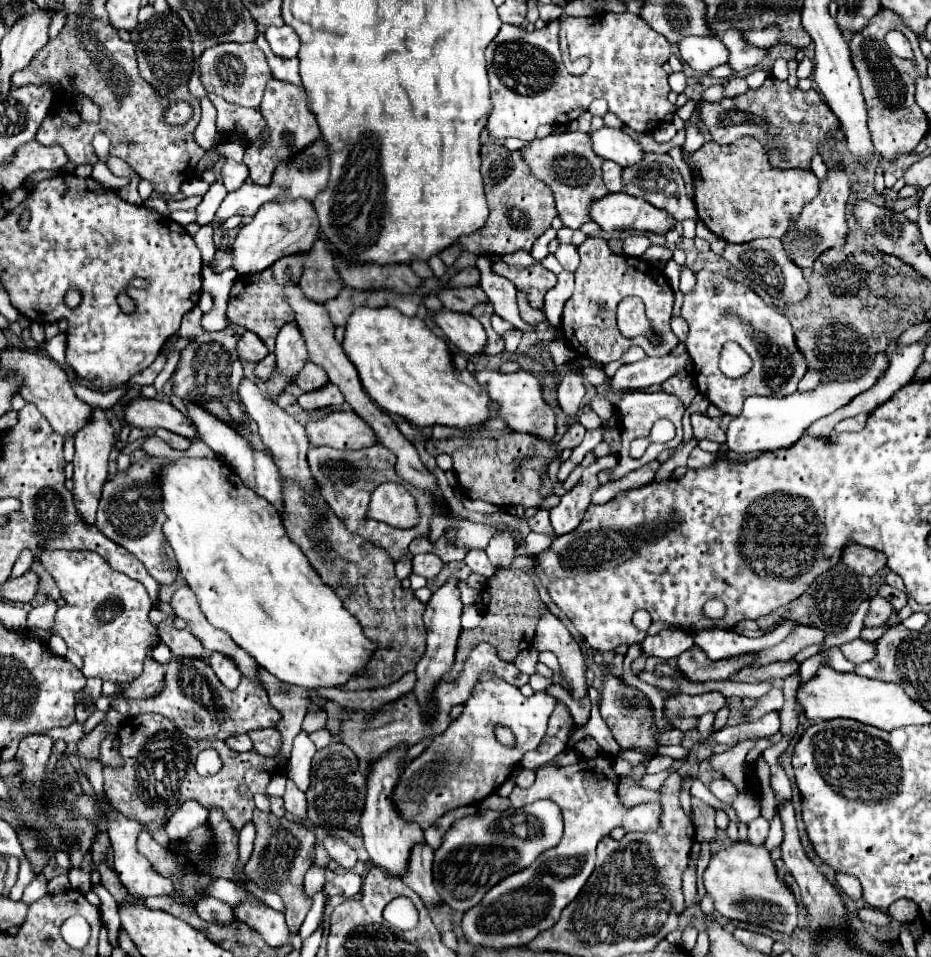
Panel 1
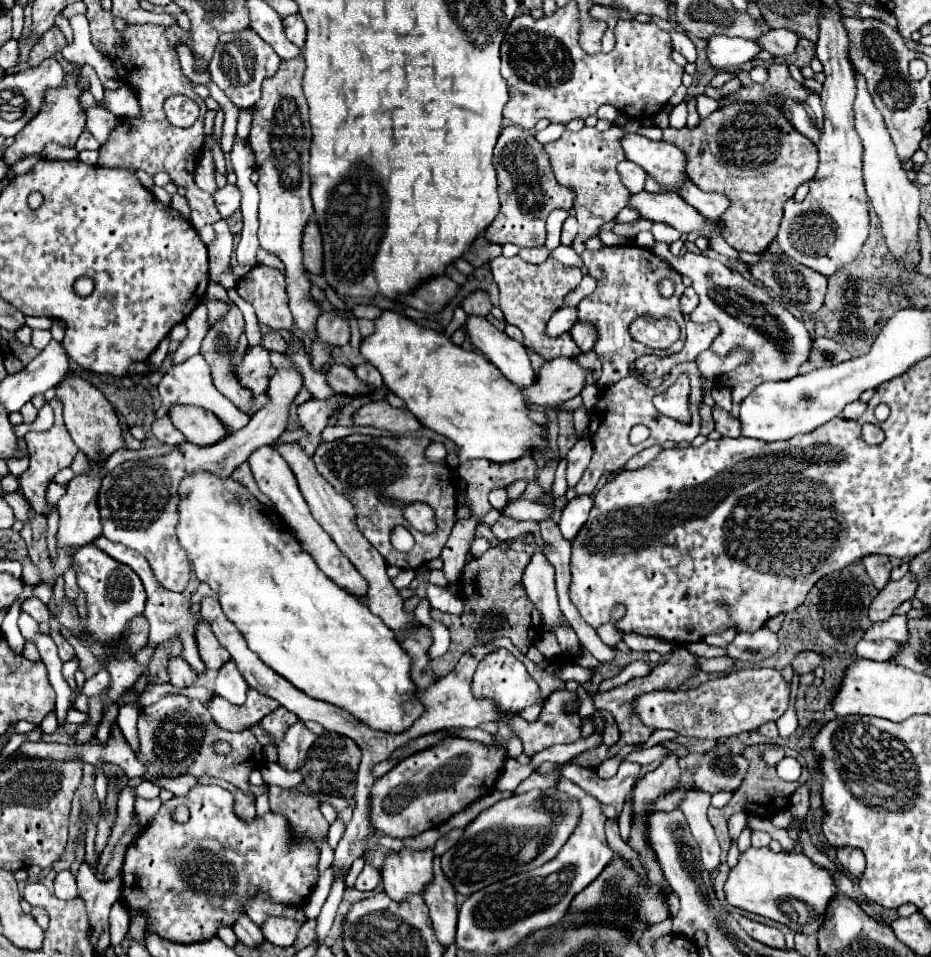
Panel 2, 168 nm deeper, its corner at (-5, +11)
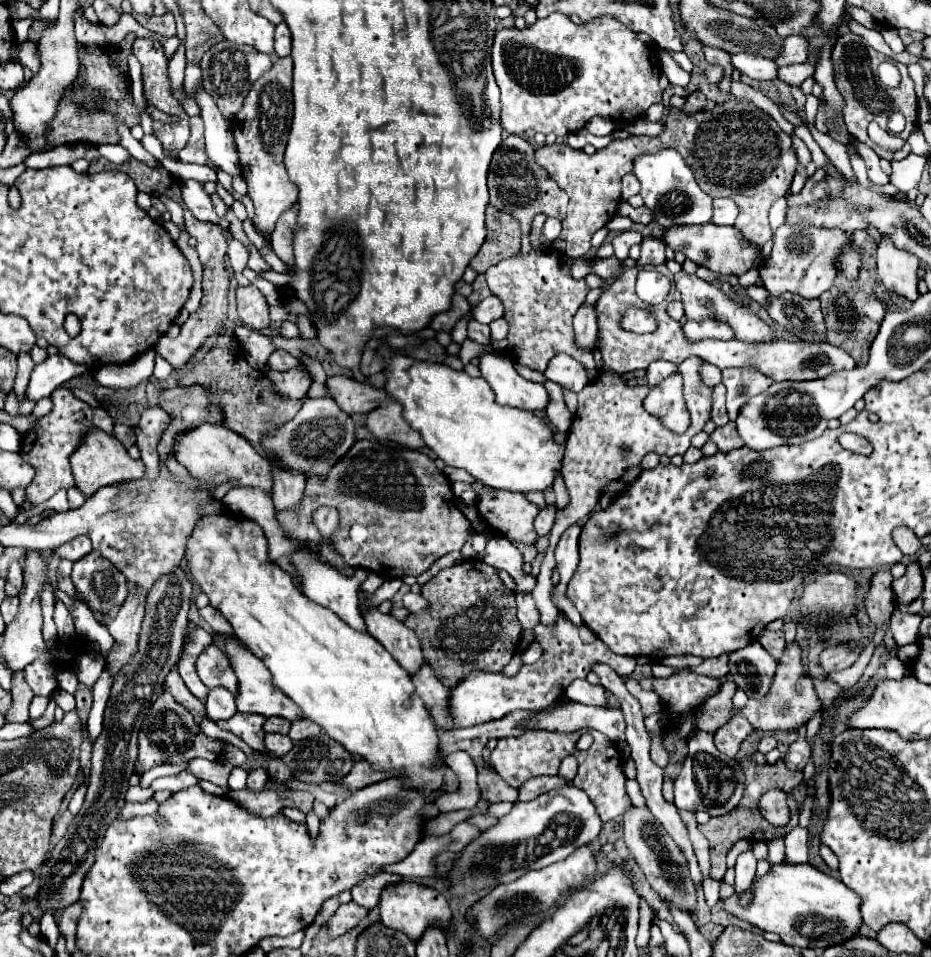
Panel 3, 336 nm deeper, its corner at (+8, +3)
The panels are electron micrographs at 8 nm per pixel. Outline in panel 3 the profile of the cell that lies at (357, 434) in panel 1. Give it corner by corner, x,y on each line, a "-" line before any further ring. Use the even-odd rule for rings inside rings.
389,402
373,412
367,414
367,428
375,438
385,438
385,440
393,440
401,446
413,448
413,450
421,450
425,446
423,438
407,424
407,420
403,418
403,408
399,402

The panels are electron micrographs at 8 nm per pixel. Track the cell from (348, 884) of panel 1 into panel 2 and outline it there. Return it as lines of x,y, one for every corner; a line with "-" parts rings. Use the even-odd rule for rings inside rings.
366,864
356,880
356,888
358,890
374,890
378,886
378,882
380,882
380,870

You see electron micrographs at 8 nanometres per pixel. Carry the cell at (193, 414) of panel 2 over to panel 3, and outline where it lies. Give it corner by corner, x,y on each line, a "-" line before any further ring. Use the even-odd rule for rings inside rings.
201,424
199,428
177,436
175,456
179,464
183,464
191,472
191,476
207,480
213,486
231,482
233,486
255,486
265,492
271,492
273,478
271,478
271,464
267,462
267,458
257,454
243,436
237,436
225,426

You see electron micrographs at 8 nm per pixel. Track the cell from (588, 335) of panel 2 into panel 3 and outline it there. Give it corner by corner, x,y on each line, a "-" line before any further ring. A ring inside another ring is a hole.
583,304
577,314
573,316
573,328
575,328
575,336
577,336
577,344
583,348
593,346
595,338
597,338
597,312
595,312
595,304

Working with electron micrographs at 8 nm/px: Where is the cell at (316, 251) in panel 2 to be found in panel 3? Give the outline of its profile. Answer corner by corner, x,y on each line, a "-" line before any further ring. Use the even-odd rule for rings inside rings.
293,204
293,208
289,208
287,212
283,212
283,216
277,220
273,232
271,232
271,246
275,250
275,254
293,268
293,246
291,246
291,236
293,236
293,226
297,222
297,212
299,206

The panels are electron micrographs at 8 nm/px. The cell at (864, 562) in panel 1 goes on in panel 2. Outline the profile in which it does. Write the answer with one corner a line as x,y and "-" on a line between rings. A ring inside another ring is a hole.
870,554
870,556
864,556
862,562
864,562
866,572
870,574
872,582
876,584
876,588
882,590
884,584
890,580
890,570
892,570
890,560
882,554

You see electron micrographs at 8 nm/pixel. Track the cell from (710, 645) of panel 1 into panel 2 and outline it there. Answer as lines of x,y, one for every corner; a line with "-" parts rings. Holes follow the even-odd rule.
766,626
758,628
756,632
738,632
736,638
726,646
728,656
748,664
758,664
766,656
772,656
776,650
778,638

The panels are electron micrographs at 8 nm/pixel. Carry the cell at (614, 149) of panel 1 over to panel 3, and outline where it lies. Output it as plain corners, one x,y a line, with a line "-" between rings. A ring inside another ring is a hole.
661,150
657,154
639,156
633,166
633,174
641,182
641,196
645,200
645,206
653,212
653,222
657,222
661,228
671,226
699,226
709,224
713,218
713,200
707,196
699,184
695,182
693,172
685,164
679,152
675,150
-
669,194
675,194
675,198
665,198

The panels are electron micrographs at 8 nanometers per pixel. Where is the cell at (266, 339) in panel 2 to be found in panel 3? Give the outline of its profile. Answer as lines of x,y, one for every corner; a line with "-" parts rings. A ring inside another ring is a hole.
275,350
275,352
269,356
267,366
273,368
273,370
279,370
279,372
285,372
285,370
291,370
291,368
301,366
301,360
293,358
293,356
287,354
285,350

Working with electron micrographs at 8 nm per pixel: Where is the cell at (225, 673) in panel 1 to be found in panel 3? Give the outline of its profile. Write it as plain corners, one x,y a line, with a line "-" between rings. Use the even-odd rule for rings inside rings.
213,688
207,698
207,716
213,722
217,722
217,720
229,720
235,714
237,708
235,708
233,694
225,688

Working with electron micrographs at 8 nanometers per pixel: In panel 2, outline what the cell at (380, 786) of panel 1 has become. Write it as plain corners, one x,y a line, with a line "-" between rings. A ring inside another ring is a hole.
404,846
402,850
388,854
382,866
382,884
392,900
402,900
406,894
420,894
424,886
432,880
432,860
434,850
412,850

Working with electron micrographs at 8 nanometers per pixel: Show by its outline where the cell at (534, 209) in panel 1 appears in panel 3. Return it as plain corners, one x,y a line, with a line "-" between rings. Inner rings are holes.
513,134
507,136
493,154
493,160
489,166
489,194
491,194
491,204
497,210
505,210
521,222
523,232
529,232
533,218
541,212
563,220
567,210
567,200
569,200
567,192
563,192
549,178
545,168
537,164
535,148
521,136
513,136

